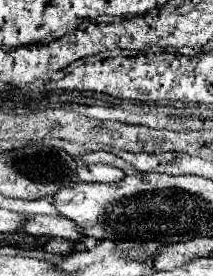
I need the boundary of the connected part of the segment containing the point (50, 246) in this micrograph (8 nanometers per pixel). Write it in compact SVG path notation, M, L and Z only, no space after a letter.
M50 238L44 248L46 248L46 252L50 252L54 256L66 256L66 254L72 254L76 250L76 246L64 238Z

